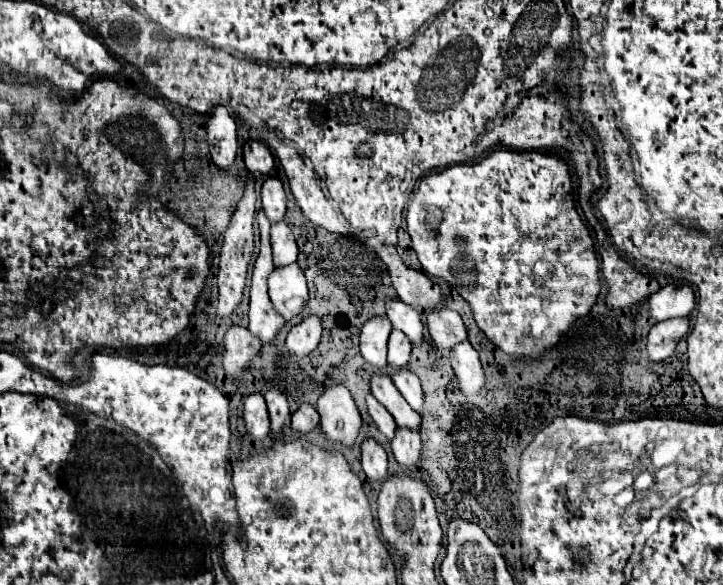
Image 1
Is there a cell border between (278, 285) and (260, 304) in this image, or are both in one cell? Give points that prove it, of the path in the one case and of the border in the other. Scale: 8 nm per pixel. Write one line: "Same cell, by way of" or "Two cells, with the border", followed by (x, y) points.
Two cells, with the border (276, 267), (268, 277), (268, 293), (275, 310), (286, 321)

